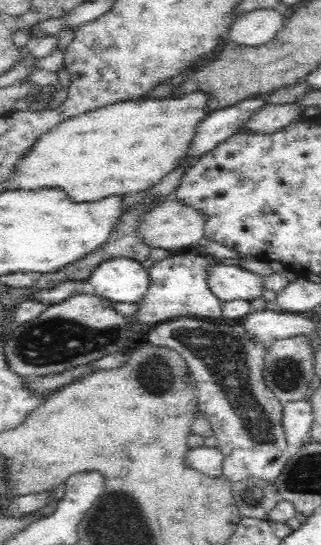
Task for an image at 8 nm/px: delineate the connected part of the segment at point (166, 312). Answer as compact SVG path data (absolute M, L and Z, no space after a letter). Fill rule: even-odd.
M172 253L166 259L155 263L147 269L149 273L149 289L137 302L137 311L129 319L129 327L133 333L151 332L159 324L175 320L178 318L218 318L221 316L221 302L209 292L205 277L207 269L215 265L217 260L210 255L202 257L201 255L185 253Z

